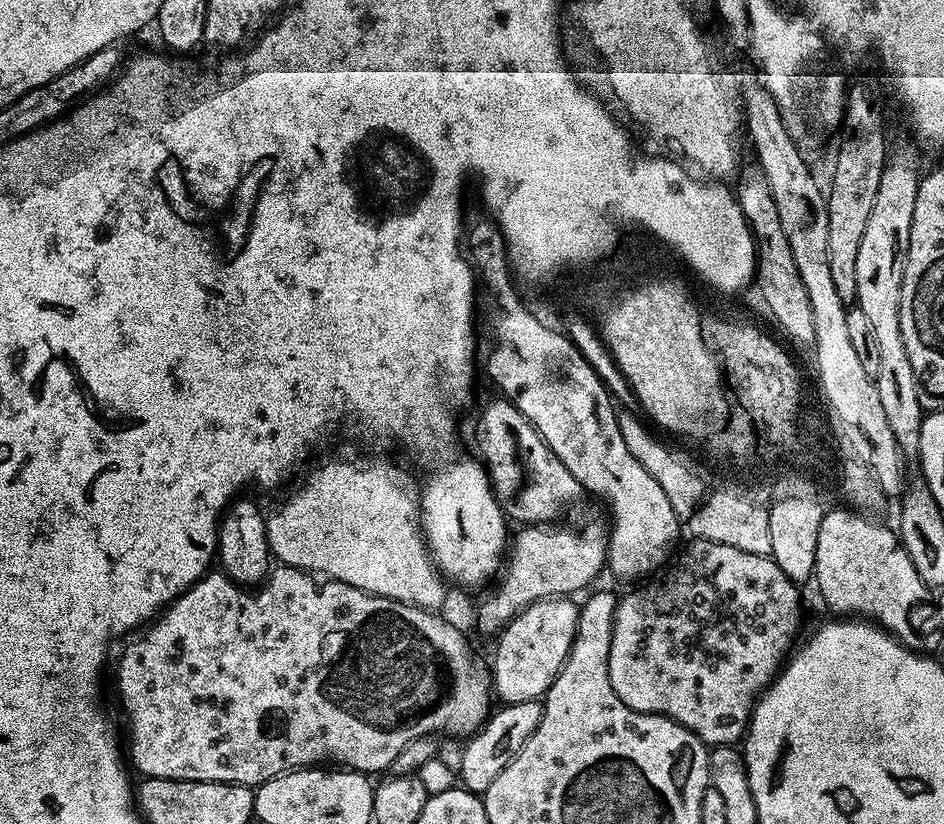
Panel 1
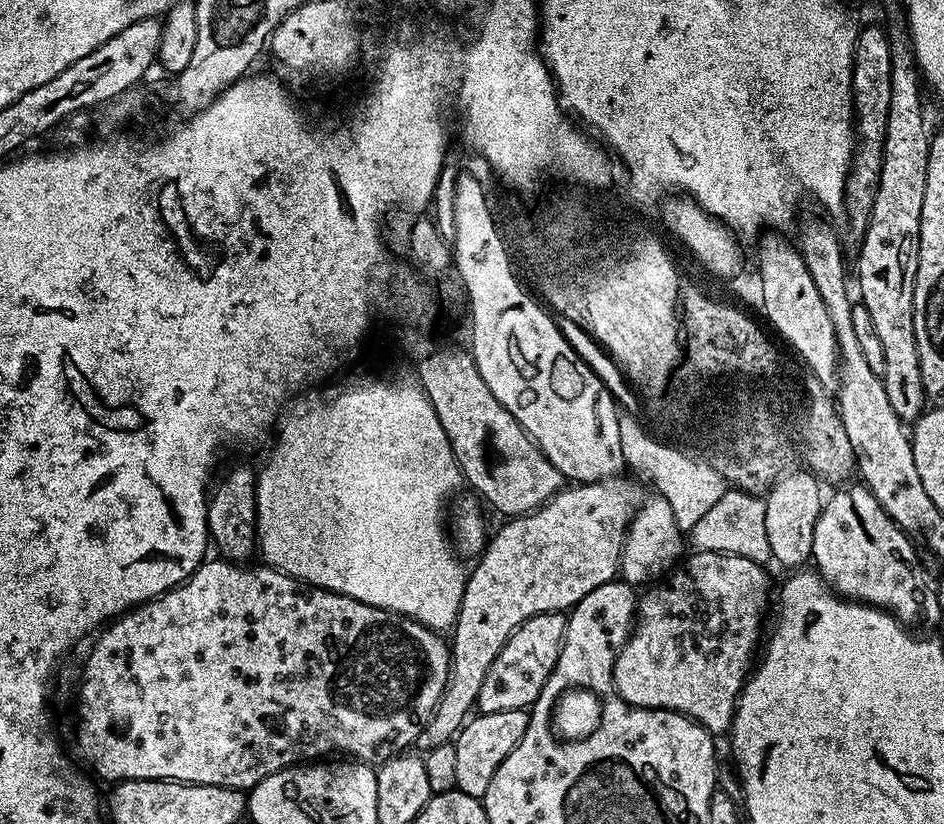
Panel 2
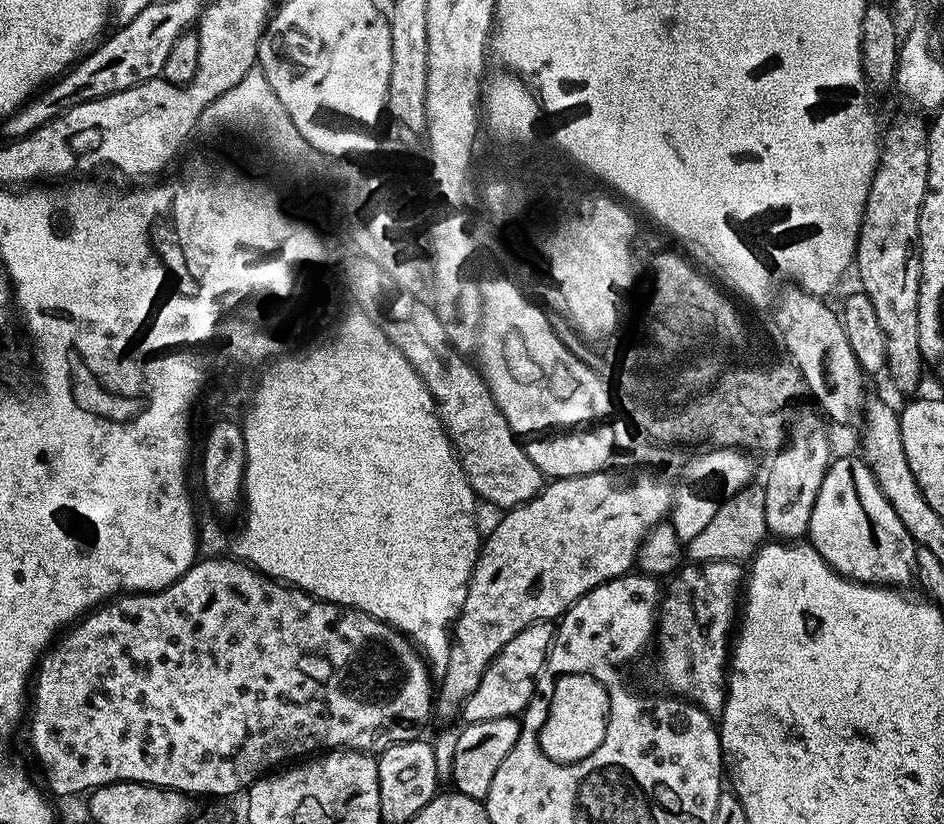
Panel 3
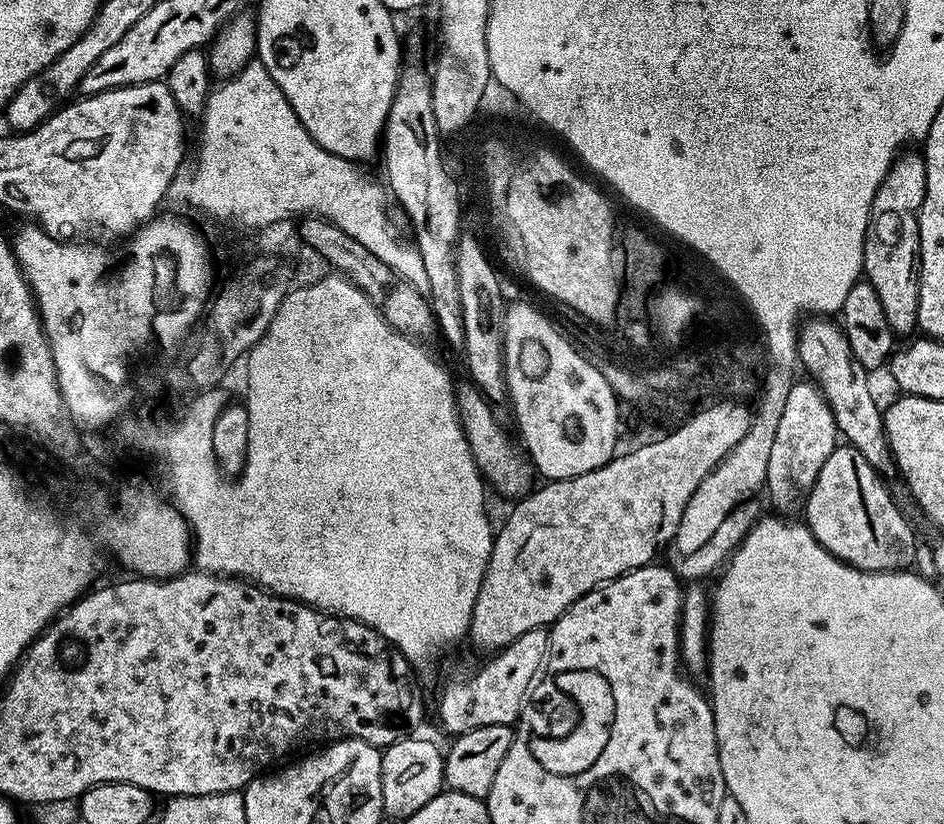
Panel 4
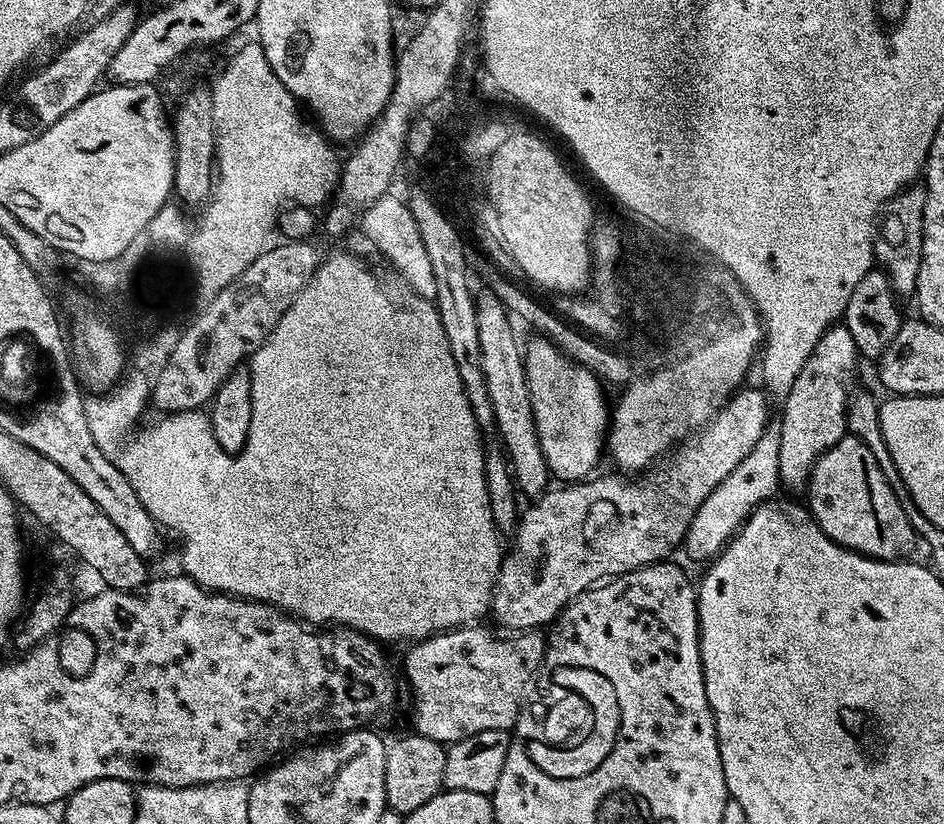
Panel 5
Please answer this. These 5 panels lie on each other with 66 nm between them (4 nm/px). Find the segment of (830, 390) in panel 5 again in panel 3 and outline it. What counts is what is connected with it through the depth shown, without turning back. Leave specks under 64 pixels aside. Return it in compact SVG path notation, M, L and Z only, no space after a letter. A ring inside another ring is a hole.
M806 414L792 422L784 448L768 462L768 474L763 481L767 528L771 535L776 534L782 540L798 540L807 533L813 504L830 463L826 453L832 450L832 443L824 432L823 419L819 418Z

